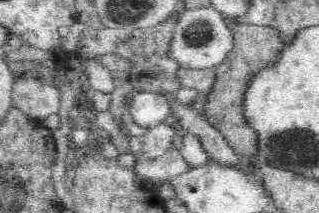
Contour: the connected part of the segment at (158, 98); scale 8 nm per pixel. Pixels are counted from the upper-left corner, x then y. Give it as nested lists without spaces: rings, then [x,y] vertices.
[[[141,91],[133,94],[129,111],[135,123],[149,129],[163,123],[172,111],[172,104],[165,93]]]

